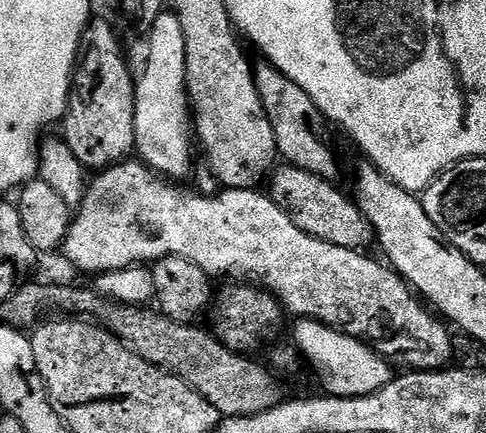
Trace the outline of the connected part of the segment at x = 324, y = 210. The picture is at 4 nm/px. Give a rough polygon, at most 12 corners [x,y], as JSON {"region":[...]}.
{"region":[[288,165],[271,198],[303,233],[352,251],[371,221],[336,182]]}

